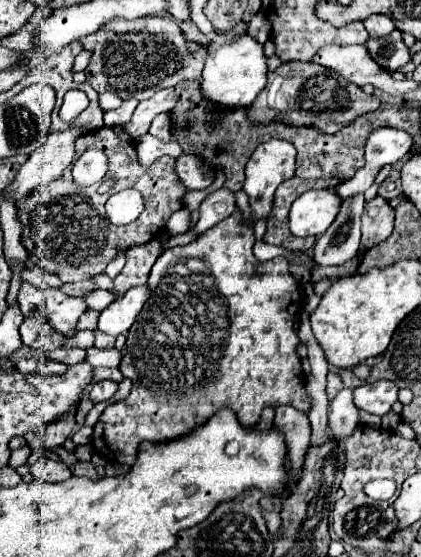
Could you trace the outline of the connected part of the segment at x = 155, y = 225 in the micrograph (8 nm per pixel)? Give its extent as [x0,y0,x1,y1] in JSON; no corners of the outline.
[17,126,187,282]

